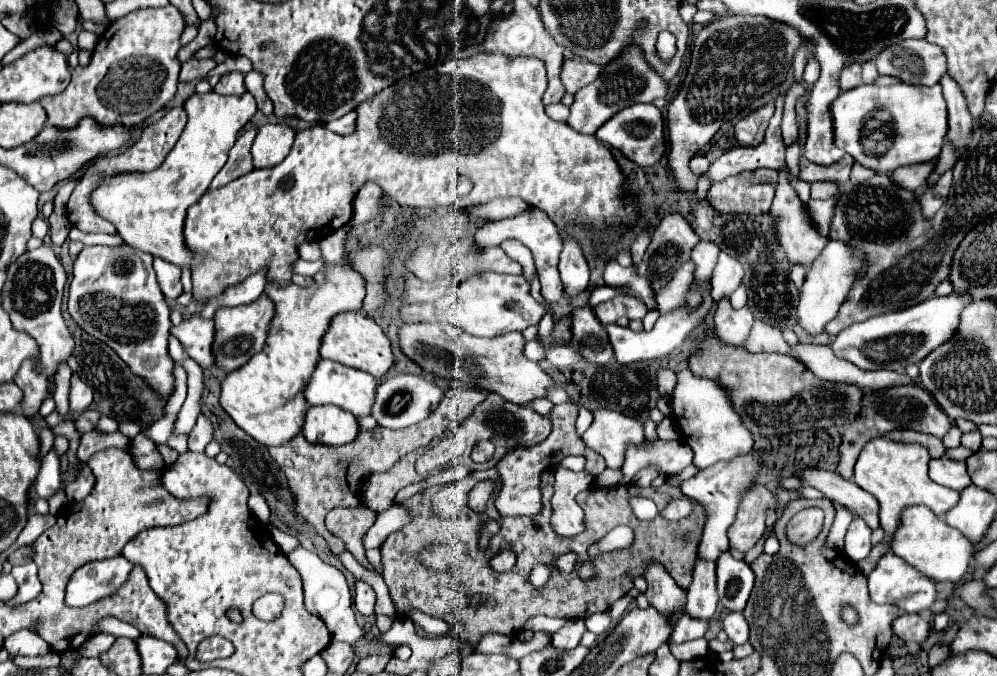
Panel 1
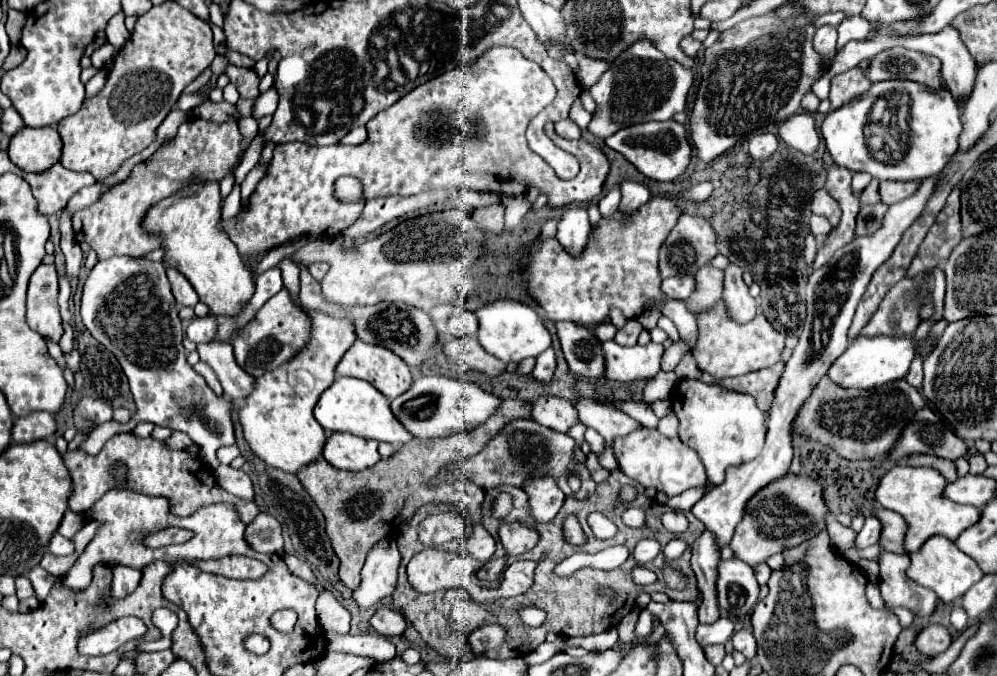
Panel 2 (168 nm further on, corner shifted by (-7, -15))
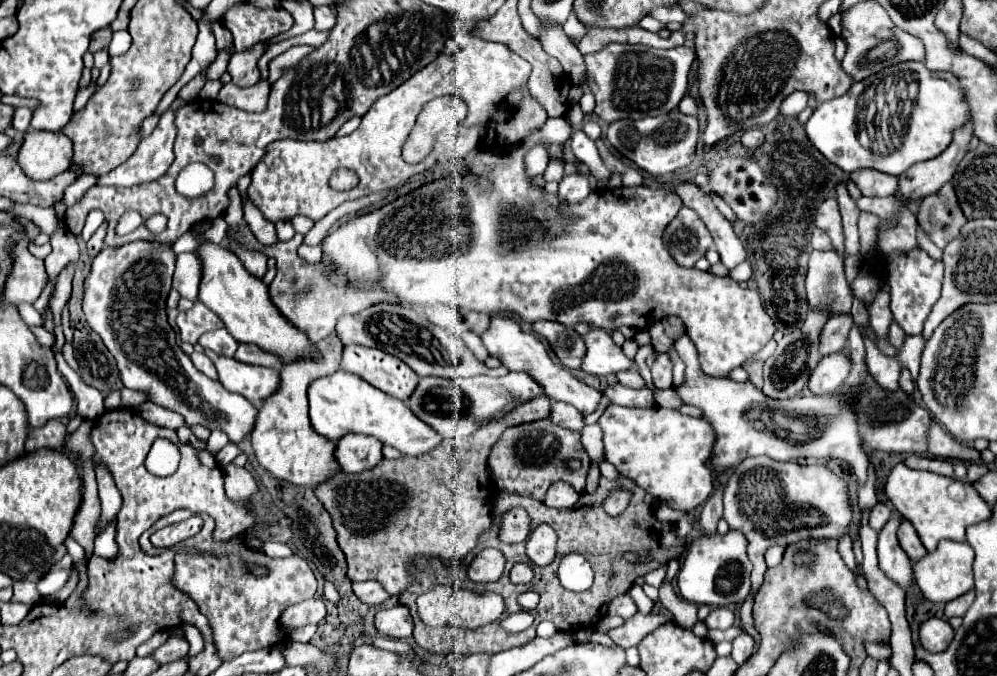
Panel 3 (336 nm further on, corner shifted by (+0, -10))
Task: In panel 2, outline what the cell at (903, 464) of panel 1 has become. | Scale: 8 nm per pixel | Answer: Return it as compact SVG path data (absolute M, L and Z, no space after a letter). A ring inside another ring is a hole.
M892 467L878 483L874 491L874 499L884 507L890 509L906 519L908 531L904 539L906 553L914 553L922 547L922 543L932 535L944 535L948 539L956 539L964 529L974 525L980 519L980 511L972 505L958 505L946 497L942 497L942 489L946 485L946 479L932 471L930 467Z

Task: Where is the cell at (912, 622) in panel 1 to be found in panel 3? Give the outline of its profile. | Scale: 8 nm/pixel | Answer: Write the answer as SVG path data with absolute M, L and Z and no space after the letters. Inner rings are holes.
M929 618L921 624L919 630L919 642L929 652L943 652L953 638L953 628L947 620L941 618Z

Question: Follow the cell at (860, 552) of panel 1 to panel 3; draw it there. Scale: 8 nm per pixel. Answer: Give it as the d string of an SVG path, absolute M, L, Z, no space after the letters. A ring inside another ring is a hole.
M877 502L877 504L873 506L873 510L871 510L871 518L869 518L871 528L873 528L875 532L879 532L887 520L889 520L889 518L887 518L887 504Z

